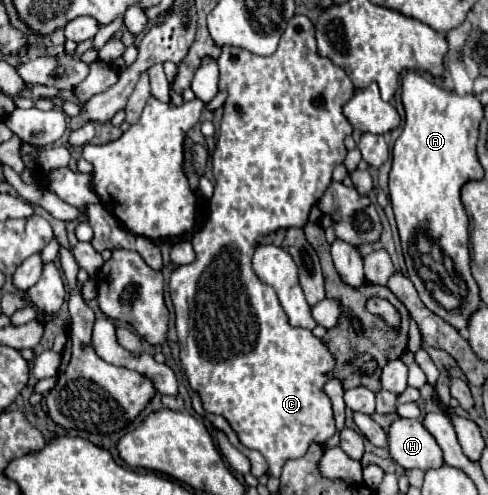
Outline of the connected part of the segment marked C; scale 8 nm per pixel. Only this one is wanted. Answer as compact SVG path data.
M294 16L288 22L288 28L284 30L284 34L280 38L276 54L272 54L272 56L256 56L256 54L252 54L248 50L242 50L242 48L236 48L236 46L224 46L222 54L218 58L218 68L220 68L220 88L228 90L228 98L224 102L224 116L222 116L220 130L218 130L216 150L212 154L212 172L214 172L216 186L214 186L214 194L212 194L209 202L208 222L192 238L196 260L172 270L172 274L170 274L170 296L172 296L172 304L174 304L174 312L176 312L176 332L178 332L178 344L180 344L180 360L182 360L182 366L184 366L184 372L186 372L186 378L188 378L192 390L202 398L204 410L212 412L212 414L224 416L230 422L232 430L238 434L240 442L246 448L254 448L254 450L262 452L262 456L268 460L270 474L272 476L280 476L282 466L284 466L286 460L304 456L310 444L314 444L314 442L316 444L324 444L336 432L334 412L332 412L332 400L324 392L324 384L332 378L330 372L334 372L336 360L334 360L332 352L328 350L328 346L320 338L316 338L310 330L296 328L296 326L292 326L288 322L286 312L282 310L274 288L268 286L268 284L264 284L254 274L254 270L252 270L252 256L254 256L254 248L260 244L262 236L266 236L268 232L274 232L278 228L290 228L290 226L292 228L304 228L304 224L308 222L310 208L322 198L322 194L330 186L334 166L342 164L344 156L348 152L346 146L344 146L344 138L346 138L346 134L352 132L352 124L342 114L342 108L354 96L354 86L352 86L350 78L346 76L346 72L342 68L334 66L326 56L318 54L314 26L308 20L308 16Z

